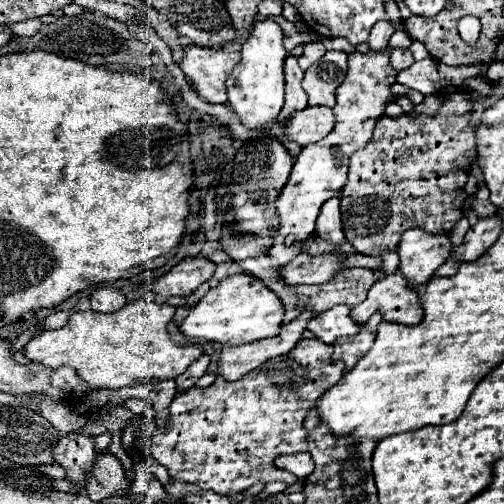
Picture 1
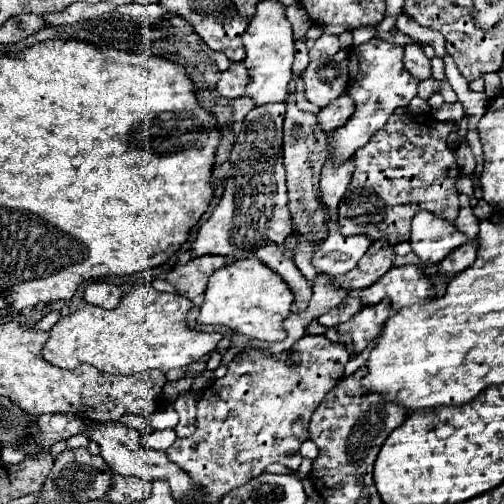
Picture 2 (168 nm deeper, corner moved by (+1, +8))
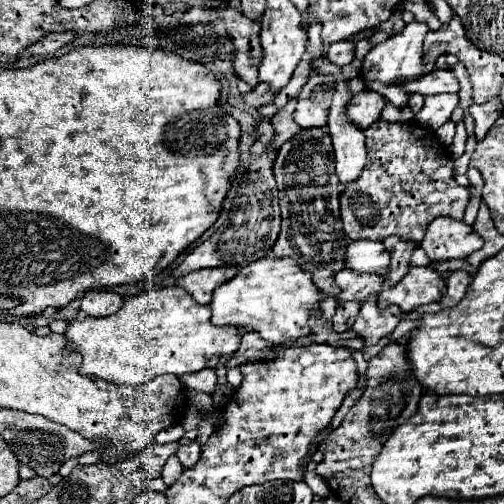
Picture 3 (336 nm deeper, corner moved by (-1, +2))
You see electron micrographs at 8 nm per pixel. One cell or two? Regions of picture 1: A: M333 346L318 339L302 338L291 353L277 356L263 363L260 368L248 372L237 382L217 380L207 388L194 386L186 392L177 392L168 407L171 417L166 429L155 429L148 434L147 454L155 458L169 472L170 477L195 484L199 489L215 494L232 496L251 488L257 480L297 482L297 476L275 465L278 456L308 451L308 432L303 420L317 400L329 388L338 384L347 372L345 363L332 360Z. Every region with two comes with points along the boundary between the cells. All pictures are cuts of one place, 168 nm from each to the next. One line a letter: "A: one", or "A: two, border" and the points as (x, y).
A: one

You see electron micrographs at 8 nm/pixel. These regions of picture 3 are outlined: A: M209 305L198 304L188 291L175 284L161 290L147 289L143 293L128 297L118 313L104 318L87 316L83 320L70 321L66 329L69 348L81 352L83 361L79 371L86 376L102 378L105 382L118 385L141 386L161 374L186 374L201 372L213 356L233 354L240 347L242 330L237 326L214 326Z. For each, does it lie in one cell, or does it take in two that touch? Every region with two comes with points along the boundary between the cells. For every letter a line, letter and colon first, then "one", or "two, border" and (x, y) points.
A: one

